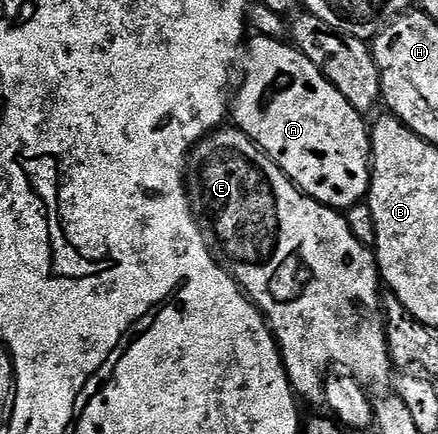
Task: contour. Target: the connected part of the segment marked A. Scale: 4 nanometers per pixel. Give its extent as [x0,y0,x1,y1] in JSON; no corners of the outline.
[231,35,371,210]

